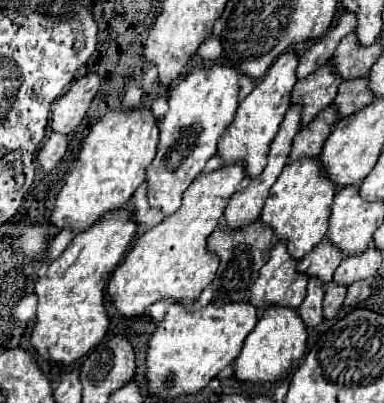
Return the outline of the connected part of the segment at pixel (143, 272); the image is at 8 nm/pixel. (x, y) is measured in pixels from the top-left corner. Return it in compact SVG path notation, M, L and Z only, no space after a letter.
M240 163L198 175L184 191L180 209L136 239L122 265L118 265L118 269L112 273L106 289L118 315L140 317L152 303L160 299L192 305L200 297L202 289L212 283L218 269L218 257L206 249L206 239L218 227L226 201L230 201L242 181L244 169Z

